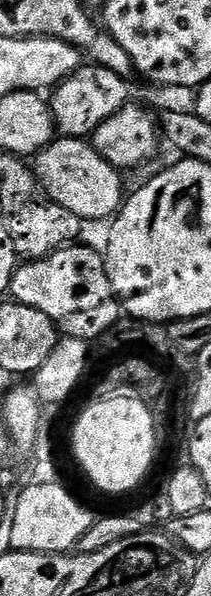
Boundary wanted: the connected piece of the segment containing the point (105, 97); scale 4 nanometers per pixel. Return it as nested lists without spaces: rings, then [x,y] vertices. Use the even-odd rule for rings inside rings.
[[[83,66],[73,76],[62,81],[53,89],[48,103],[54,113],[54,123],[57,131],[66,138],[90,138],[94,131],[116,110],[128,103],[131,99],[127,77],[112,74],[112,70],[97,66]],[[90,67],[90,68],[89,68]]]

